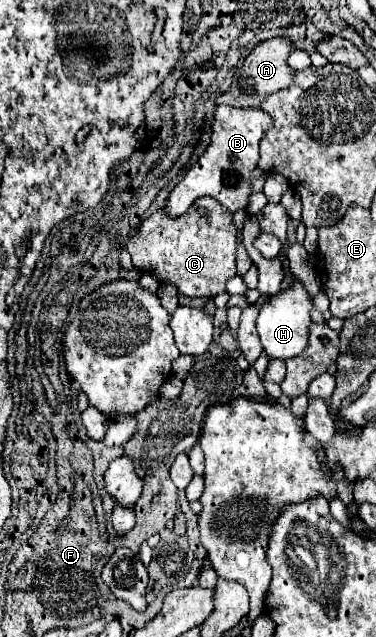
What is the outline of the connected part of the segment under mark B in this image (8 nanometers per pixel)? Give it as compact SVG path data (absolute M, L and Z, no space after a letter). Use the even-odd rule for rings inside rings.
M219 105L215 109L211 123L211 141L205 153L197 159L197 163L183 175L183 179L169 193L165 213L171 217L179 217L191 207L195 199L205 195L215 197L231 213L239 209L247 209L251 195L249 181L259 159L259 139L265 135L269 127L271 127L271 117L261 109L237 109L237 107Z

